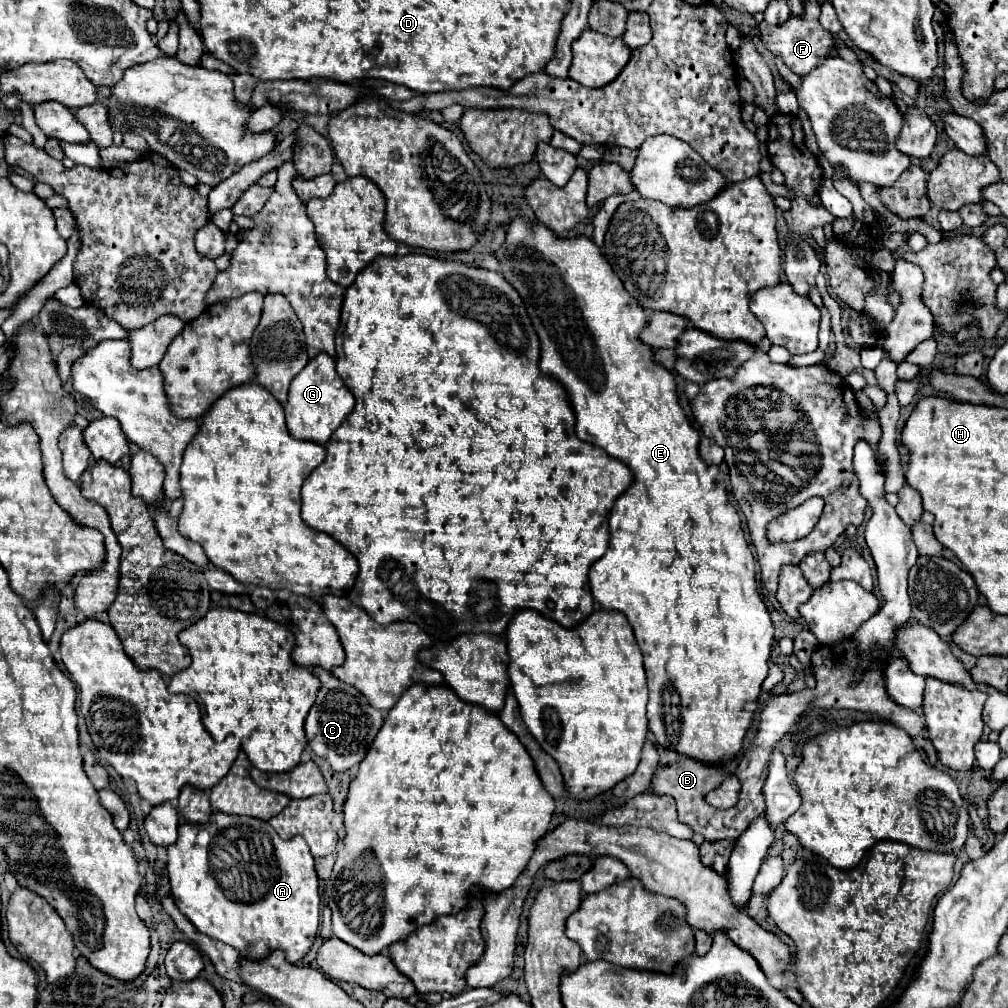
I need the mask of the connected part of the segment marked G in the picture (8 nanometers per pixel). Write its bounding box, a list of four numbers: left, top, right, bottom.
[284,352,354,444]

